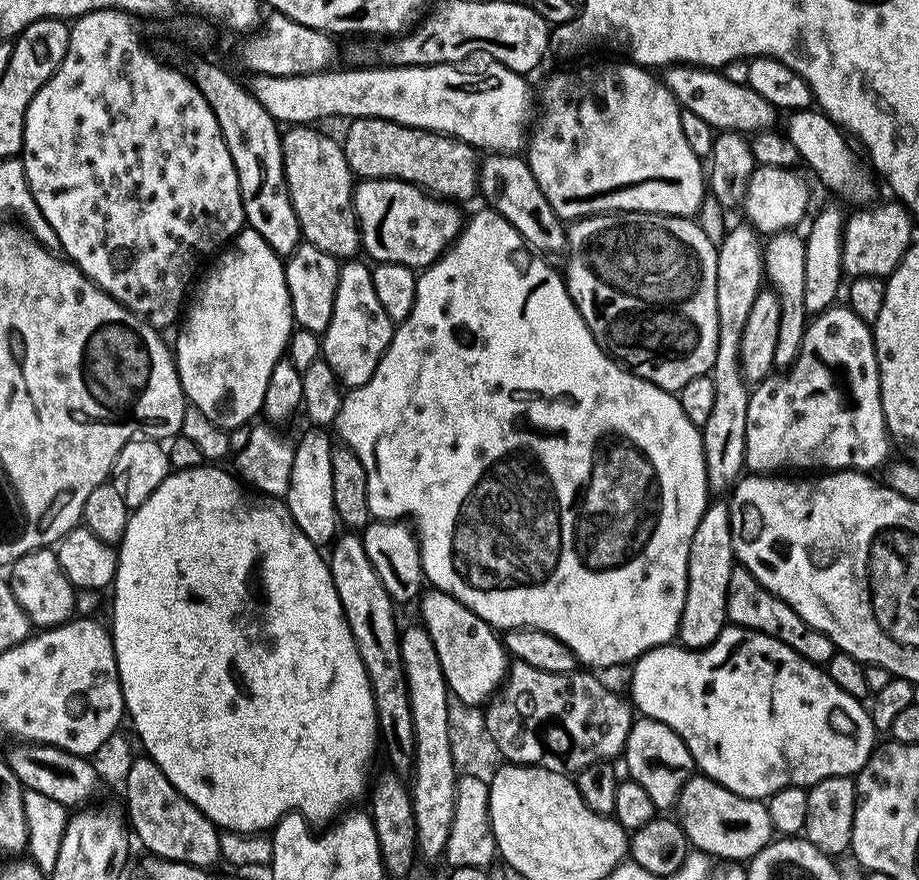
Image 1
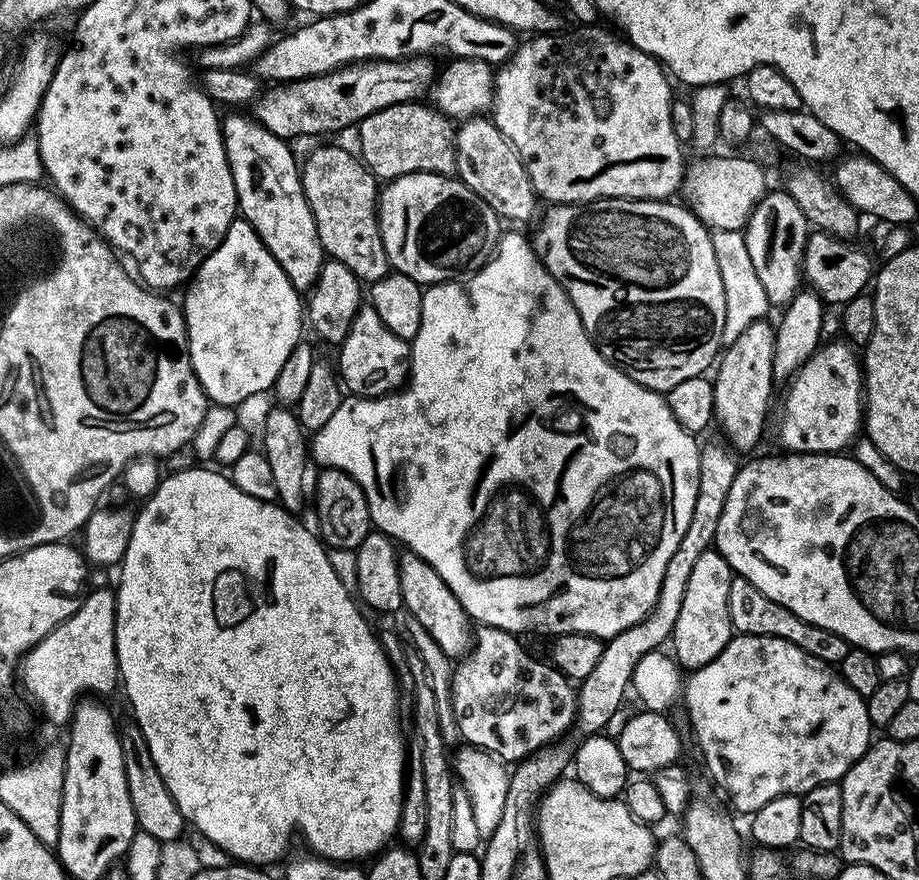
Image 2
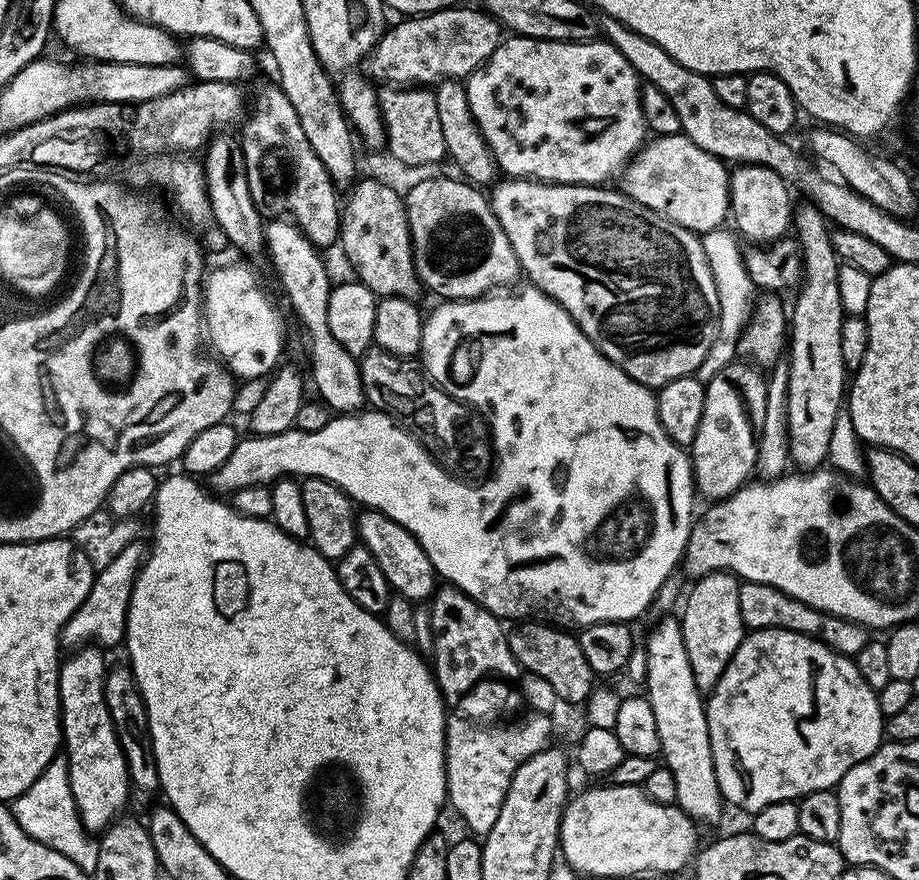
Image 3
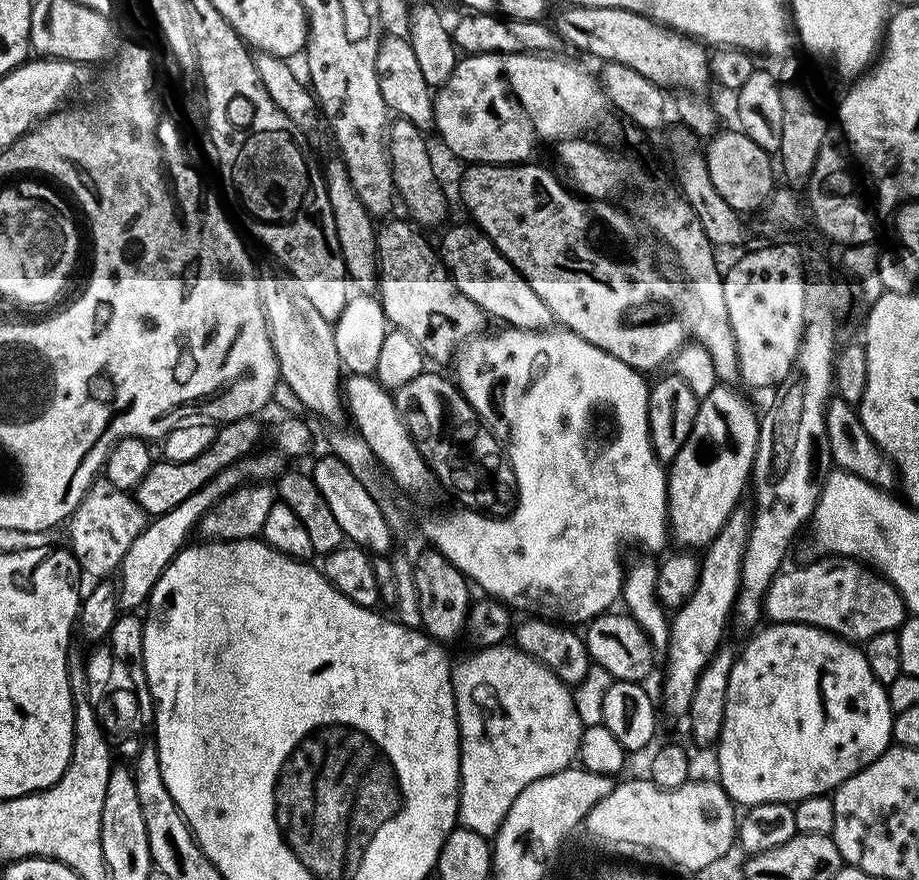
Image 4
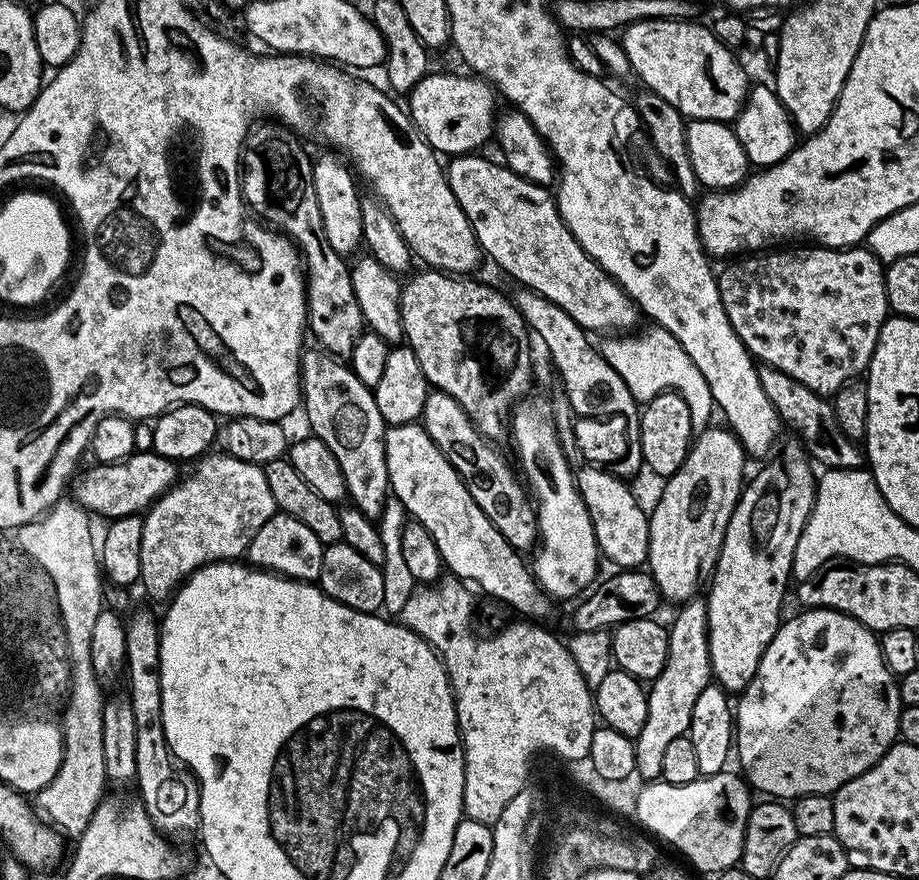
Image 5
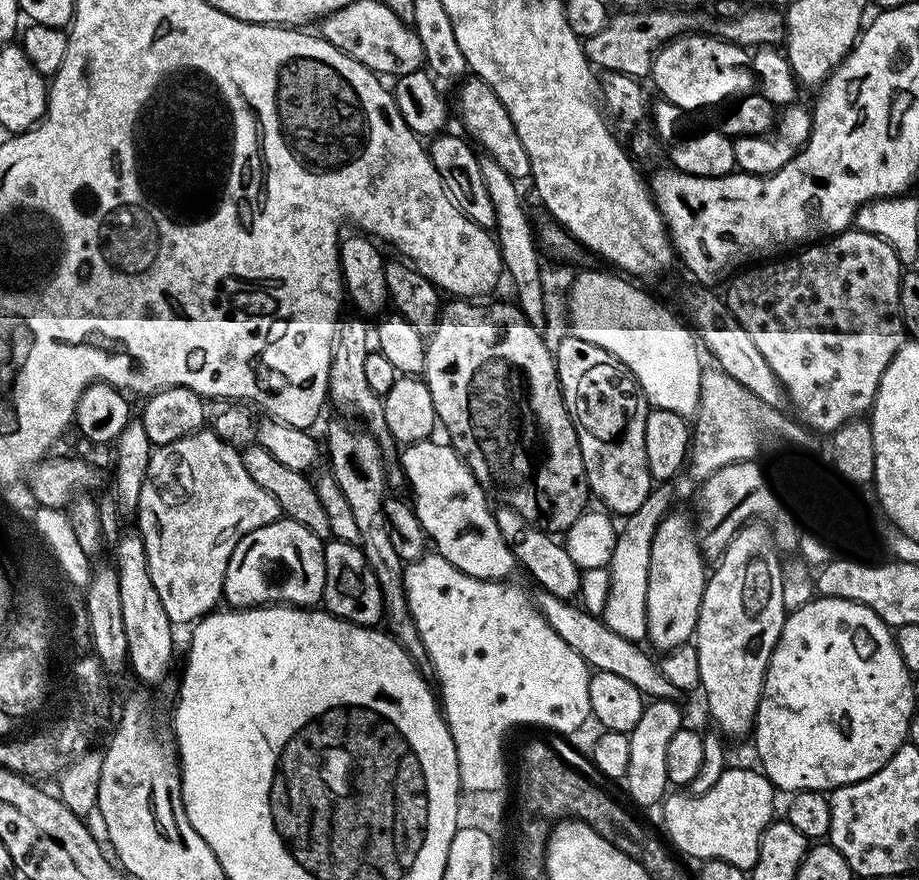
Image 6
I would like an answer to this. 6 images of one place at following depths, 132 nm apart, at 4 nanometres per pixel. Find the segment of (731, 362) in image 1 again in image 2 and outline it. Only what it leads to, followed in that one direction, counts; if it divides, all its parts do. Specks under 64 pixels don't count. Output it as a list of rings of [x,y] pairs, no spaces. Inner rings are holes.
[[[723,438],[703,441],[700,444],[698,494],[694,498],[694,514],[690,514],[690,526],[686,526],[686,534],[682,534],[682,542],[678,542],[678,550],[674,550],[674,555],[666,566],[666,574],[662,574],[658,598],[646,614],[646,618],[642,618],[642,622],[622,630],[607,641],[602,650],[602,658],[598,658],[598,666],[594,666],[593,672],[585,680],[579,681],[576,719],[581,733],[604,732],[604,727],[612,719],[614,712],[625,703],[624,695],[627,692],[629,695],[630,681],[636,664],[646,654],[663,649],[671,641],[674,622],[678,622],[678,613],[682,611],[682,597],[686,594],[686,582],[690,582],[694,562],[698,562],[698,554],[713,547],[718,521],[722,519],[722,510],[726,507],[726,494],[730,494],[730,486],[734,486],[734,478],[738,471],[736,459],[737,453]]]

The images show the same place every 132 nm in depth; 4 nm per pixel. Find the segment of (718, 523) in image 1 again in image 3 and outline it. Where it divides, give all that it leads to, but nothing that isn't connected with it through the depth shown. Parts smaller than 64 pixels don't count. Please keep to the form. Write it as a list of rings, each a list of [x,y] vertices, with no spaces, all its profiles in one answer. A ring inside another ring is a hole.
[[[721,570],[711,572],[709,576],[699,577],[693,584],[696,585],[689,592],[687,589],[683,597],[684,616],[679,617],[679,622],[694,681],[697,682],[701,693],[707,694],[722,678],[730,658],[734,658],[746,635],[742,614],[738,610],[741,581],[732,573]]]

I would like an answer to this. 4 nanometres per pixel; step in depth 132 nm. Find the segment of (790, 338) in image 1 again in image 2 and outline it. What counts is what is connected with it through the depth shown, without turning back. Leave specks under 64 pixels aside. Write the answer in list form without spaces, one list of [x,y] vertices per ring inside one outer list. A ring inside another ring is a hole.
[[[765,191],[742,231],[746,251],[750,253],[750,262],[754,266],[754,274],[758,274],[762,290],[766,290],[769,305],[783,306],[790,303],[801,287],[804,247],[810,243],[810,225],[802,210],[798,210],[798,202],[794,202],[794,198],[790,198],[786,191]]]

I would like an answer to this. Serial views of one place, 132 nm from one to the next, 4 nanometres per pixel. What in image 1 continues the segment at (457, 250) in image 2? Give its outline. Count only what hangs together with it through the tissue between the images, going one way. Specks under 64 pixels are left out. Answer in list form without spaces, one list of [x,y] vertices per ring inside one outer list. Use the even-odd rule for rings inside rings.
[[[364,178],[352,190],[352,209],[356,211],[363,251],[368,251],[373,261],[405,264],[413,270],[433,264],[460,235],[466,220],[456,208],[453,201],[439,199],[404,180]]]

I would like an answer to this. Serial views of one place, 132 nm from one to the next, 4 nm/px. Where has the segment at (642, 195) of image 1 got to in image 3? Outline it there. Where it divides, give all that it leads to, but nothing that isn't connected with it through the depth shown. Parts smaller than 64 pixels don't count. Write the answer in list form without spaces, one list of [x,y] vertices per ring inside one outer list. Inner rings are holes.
[[[509,35],[490,54],[490,58],[480,68],[474,69],[466,78],[470,110],[480,128],[482,138],[488,143],[488,149],[496,159],[497,169],[508,178],[531,178],[545,184],[590,184],[603,185],[608,179],[619,177],[629,160],[640,151],[646,140],[646,125],[642,106],[640,105],[640,89],[642,81],[637,76],[634,66],[622,58],[622,54],[606,39],[594,40],[539,40],[529,36]]]

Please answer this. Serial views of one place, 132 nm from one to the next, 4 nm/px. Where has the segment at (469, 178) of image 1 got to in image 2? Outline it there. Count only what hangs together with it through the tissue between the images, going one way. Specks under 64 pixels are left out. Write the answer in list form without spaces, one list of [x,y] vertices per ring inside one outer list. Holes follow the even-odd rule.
[[[422,103],[386,106],[360,121],[359,155],[373,176],[381,181],[397,180],[415,172],[433,172],[443,176],[455,173],[456,133],[453,121],[443,112],[437,112],[435,107]]]

